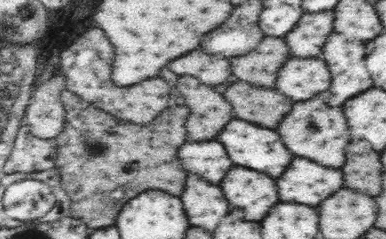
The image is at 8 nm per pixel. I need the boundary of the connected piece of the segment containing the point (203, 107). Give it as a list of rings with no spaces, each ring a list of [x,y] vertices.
[[[184,75],[178,81],[178,89],[190,107],[190,119],[186,123],[188,137],[194,141],[206,141],[216,137],[226,123],[234,119],[230,103],[222,97],[218,87],[202,85],[196,77]]]

